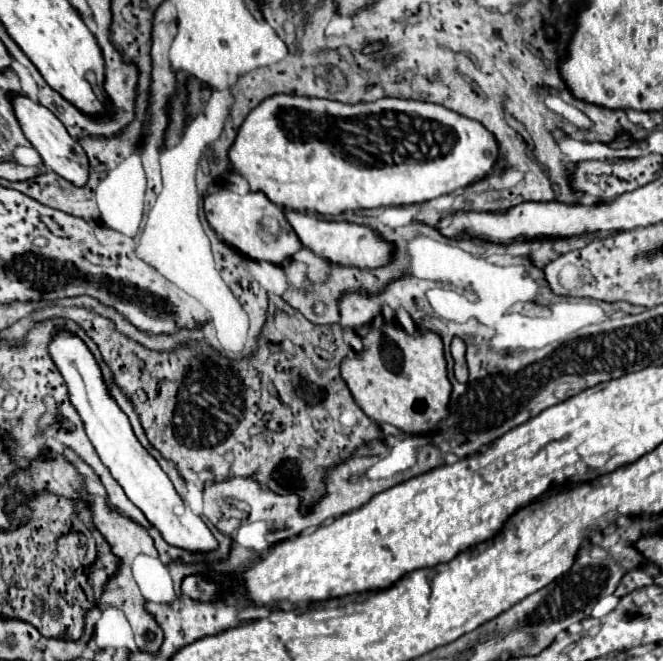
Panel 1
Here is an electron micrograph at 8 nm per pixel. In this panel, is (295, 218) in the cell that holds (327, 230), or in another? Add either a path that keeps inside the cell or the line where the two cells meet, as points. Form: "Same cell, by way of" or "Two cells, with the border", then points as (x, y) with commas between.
Same cell, by way of (311, 231)

